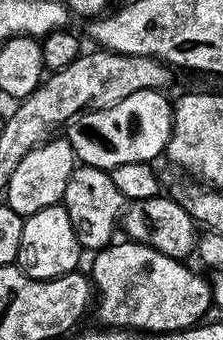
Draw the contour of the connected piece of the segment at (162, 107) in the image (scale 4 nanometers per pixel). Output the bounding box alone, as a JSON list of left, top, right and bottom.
[66,90,173,171]

